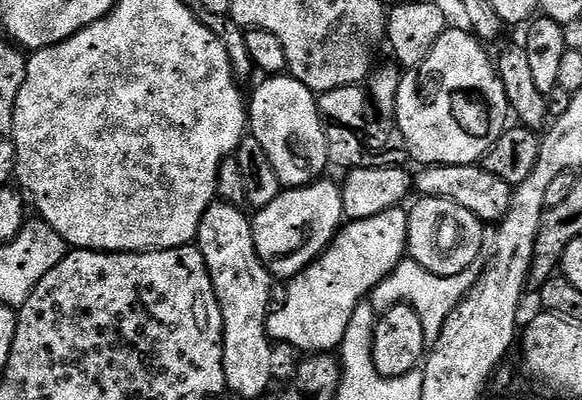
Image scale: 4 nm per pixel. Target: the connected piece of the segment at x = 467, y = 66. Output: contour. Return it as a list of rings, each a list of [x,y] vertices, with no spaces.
[[[446,27],[439,42],[435,42],[431,54],[423,58],[418,68],[408,69],[401,78],[395,123],[407,142],[410,157],[414,161],[418,160],[418,165],[421,166],[463,166],[484,161],[491,146],[499,142],[499,138],[511,124],[507,94],[503,90],[503,82],[497,77],[494,61],[491,56],[489,60],[488,54],[485,53],[488,51],[481,41],[472,32],[461,28]]]

